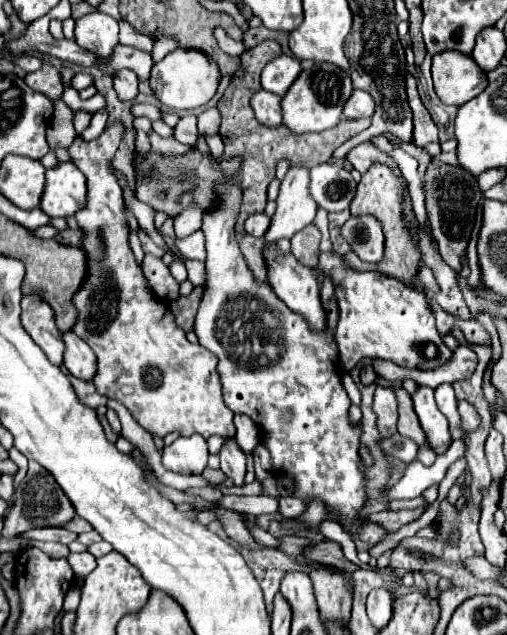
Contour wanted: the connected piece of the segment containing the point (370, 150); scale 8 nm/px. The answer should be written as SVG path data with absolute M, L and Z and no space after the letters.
M370 140L364 142L364 144L360 144L360 146L356 146L356 148L352 148L350 154L348 154L348 160L352 162L352 166L360 174L368 172L368 168L372 164L388 164L392 168L392 172L396 172L396 176L400 176L400 170L398 170L398 164L394 162L394 158L390 154L382 152L380 148L376 148Z

